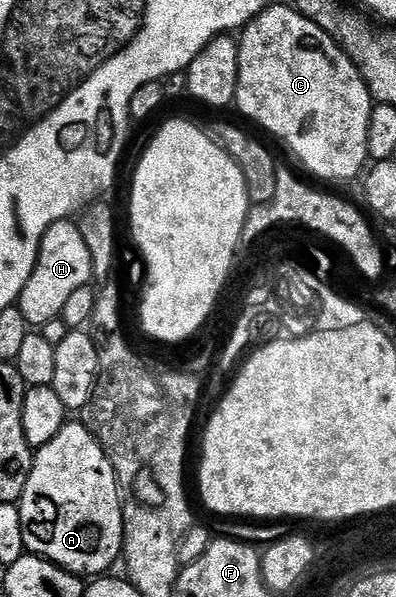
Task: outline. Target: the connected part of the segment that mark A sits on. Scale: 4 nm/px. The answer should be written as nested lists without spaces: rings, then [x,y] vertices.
[[[65,424],[59,431],[59,435],[55,435],[55,439],[51,439],[51,443],[40,446],[34,452],[31,475],[27,479],[27,487],[23,487],[23,495],[19,502],[19,508],[23,523],[23,543],[30,554],[44,557],[47,561],[54,561],[61,569],[66,569],[69,573],[76,573],[85,579],[96,579],[108,574],[112,570],[109,568],[116,561],[118,564],[125,547],[125,524],[123,523],[123,511],[121,510],[121,489],[117,486],[117,476],[115,475],[115,467],[111,467],[111,459],[107,459],[103,447],[95,439],[95,435],[91,430],[89,430],[88,424]]]

